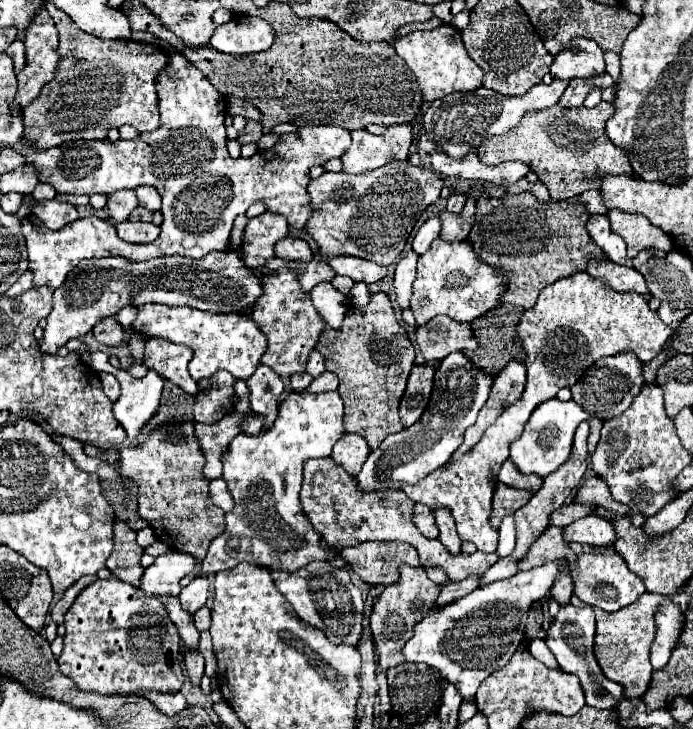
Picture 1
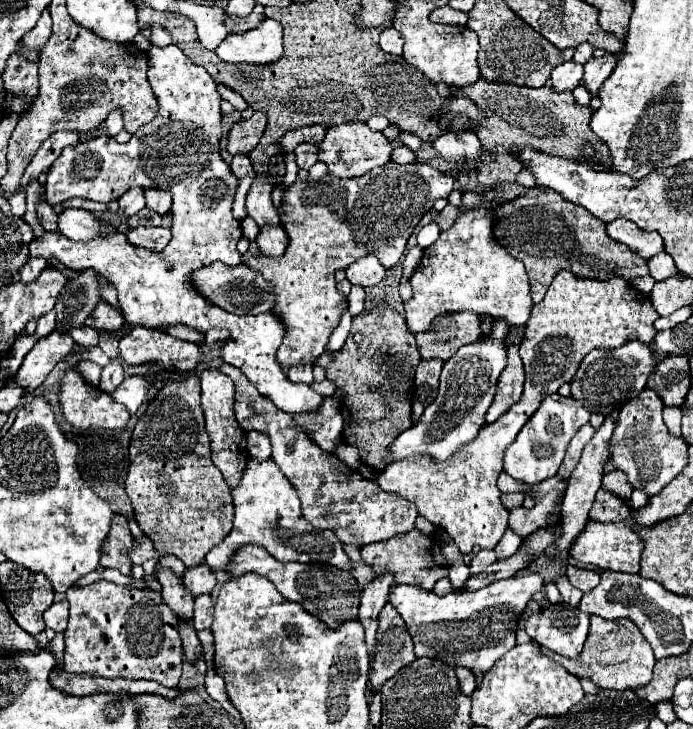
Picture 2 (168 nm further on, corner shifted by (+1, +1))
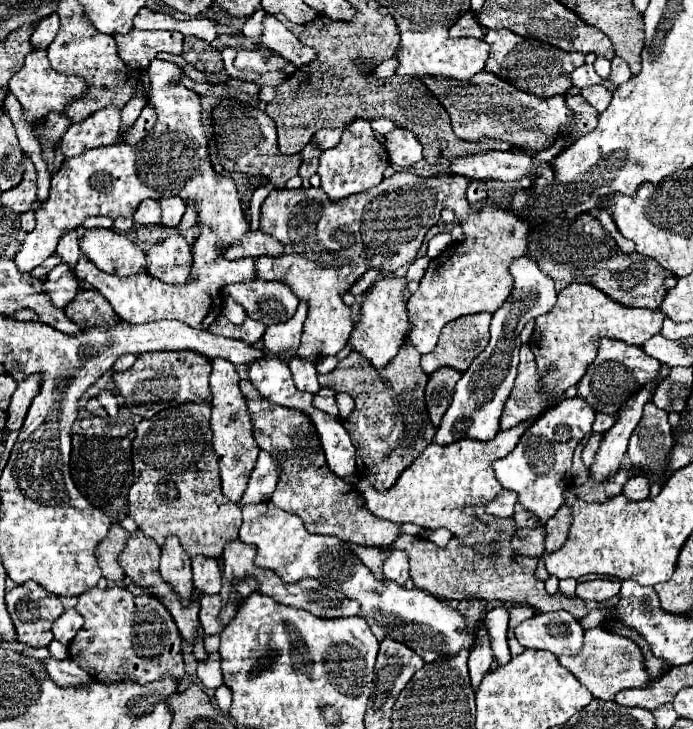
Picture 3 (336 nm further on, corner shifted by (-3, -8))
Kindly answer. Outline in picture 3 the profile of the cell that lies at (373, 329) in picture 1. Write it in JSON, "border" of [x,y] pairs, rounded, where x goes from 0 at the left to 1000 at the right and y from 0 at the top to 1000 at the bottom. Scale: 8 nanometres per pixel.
{"border":[[[584,466],[576,486],[553,505],[553,510],[541,510],[535,499],[509,483],[492,494],[481,510],[460,516],[463,529],[509,543],[512,562],[495,582],[515,615],[515,653],[530,656],[547,675],[561,672],[573,661],[579,647],[625,606],[631,593],[613,557],[613,527],[619,516],[608,508],[605,491],[608,486]]]}

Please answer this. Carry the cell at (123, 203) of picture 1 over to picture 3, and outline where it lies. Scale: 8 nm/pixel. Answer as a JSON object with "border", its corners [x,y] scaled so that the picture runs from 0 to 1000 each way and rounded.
{"border":[[[206,274],[206,280],[201,280],[192,302],[198,307],[232,307],[232,285],[227,274]]]}

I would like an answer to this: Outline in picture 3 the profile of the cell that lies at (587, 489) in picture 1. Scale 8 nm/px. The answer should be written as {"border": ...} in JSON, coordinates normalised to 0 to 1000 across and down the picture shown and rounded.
{"border":[[[916,653],[899,667],[899,678],[908,686],[931,686],[937,680],[937,669],[939,669],[939,664],[931,653]]]}

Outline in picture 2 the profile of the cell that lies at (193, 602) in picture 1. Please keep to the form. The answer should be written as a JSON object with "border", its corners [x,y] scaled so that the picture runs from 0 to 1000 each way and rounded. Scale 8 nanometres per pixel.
{"border":[[[290,772],[290,778],[270,781],[270,789],[264,791],[264,802],[278,819],[302,816],[310,805],[310,789],[296,772]]]}

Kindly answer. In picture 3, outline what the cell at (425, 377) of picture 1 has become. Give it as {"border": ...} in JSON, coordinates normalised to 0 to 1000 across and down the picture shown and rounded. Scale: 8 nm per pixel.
{"border":[[[633,505],[619,516],[616,535],[613,535],[613,551],[622,571],[622,579],[628,584],[636,582],[636,573],[642,562],[651,554],[651,543],[657,538],[657,527],[665,519],[665,510],[657,505]]]}

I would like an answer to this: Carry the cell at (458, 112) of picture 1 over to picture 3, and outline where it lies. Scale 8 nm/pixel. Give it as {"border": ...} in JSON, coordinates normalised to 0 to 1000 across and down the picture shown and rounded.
{"border":[[[841,88],[841,91],[835,91],[835,93],[827,99],[824,110],[827,110],[827,118],[833,118],[833,121],[844,121],[844,118],[856,118],[856,115],[867,115],[867,112],[870,112],[870,110],[861,104],[856,88]]]}

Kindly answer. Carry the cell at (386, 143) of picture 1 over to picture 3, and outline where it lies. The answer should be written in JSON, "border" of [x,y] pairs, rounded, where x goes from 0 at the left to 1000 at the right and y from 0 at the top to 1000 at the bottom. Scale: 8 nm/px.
{"border":[[[512,165],[495,184],[492,195],[478,203],[466,206],[460,217],[460,241],[463,241],[463,261],[475,269],[478,277],[489,277],[506,266],[530,263],[541,258],[553,247],[553,233],[561,228],[556,200],[541,189],[532,165]]]}

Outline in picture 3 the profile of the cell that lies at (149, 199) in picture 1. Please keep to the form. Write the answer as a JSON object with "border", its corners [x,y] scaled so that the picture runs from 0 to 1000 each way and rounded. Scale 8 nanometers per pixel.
{"border":[[[250,269],[250,272],[229,274],[229,280],[232,280],[232,288],[235,288],[235,310],[255,313],[264,294],[267,294],[267,277],[261,272]]]}

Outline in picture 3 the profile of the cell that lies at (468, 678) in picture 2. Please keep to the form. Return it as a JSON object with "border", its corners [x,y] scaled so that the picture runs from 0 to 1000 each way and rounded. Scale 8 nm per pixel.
{"border":[[[691,856],[691,870],[688,870],[688,883],[680,889],[677,897],[677,925],[680,925],[680,938],[688,947],[688,938],[697,933],[697,927],[706,922],[711,914],[711,894],[709,894],[709,878],[706,867]]]}

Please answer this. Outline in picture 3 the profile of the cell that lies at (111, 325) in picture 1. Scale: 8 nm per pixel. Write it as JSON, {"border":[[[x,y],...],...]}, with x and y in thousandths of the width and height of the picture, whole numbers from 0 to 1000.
{"border":[[[117,398],[97,420],[94,431],[102,442],[108,442],[117,453],[128,447],[166,447],[172,433],[163,428],[160,417],[140,398]]]}

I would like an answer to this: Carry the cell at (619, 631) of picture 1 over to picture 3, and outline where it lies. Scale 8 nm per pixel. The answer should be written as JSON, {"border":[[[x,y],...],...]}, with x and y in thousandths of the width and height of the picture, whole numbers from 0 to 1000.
{"border":[[[870,861],[844,864],[838,894],[830,900],[807,900],[807,908],[821,922],[827,922],[827,927],[838,938],[847,941],[856,957],[864,957],[864,960],[885,960],[887,952],[902,944],[934,944],[942,938],[934,919],[928,916],[928,897],[922,886],[913,878],[896,875]]]}

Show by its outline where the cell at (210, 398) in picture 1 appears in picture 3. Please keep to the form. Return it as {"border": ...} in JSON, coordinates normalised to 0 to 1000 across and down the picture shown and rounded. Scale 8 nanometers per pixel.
{"border":[[[310,491],[307,497],[307,510],[304,510],[304,538],[307,538],[307,568],[304,568],[304,590],[307,590],[307,615],[316,626],[316,639],[319,639],[319,667],[322,667],[322,678],[333,686],[333,689],[345,689],[359,653],[368,642],[368,631],[374,626],[374,612],[365,601],[365,587],[362,587],[362,571],[356,562],[356,551],[354,543],[345,535],[345,513],[339,508],[339,499],[333,499],[330,494],[322,491]]]}

